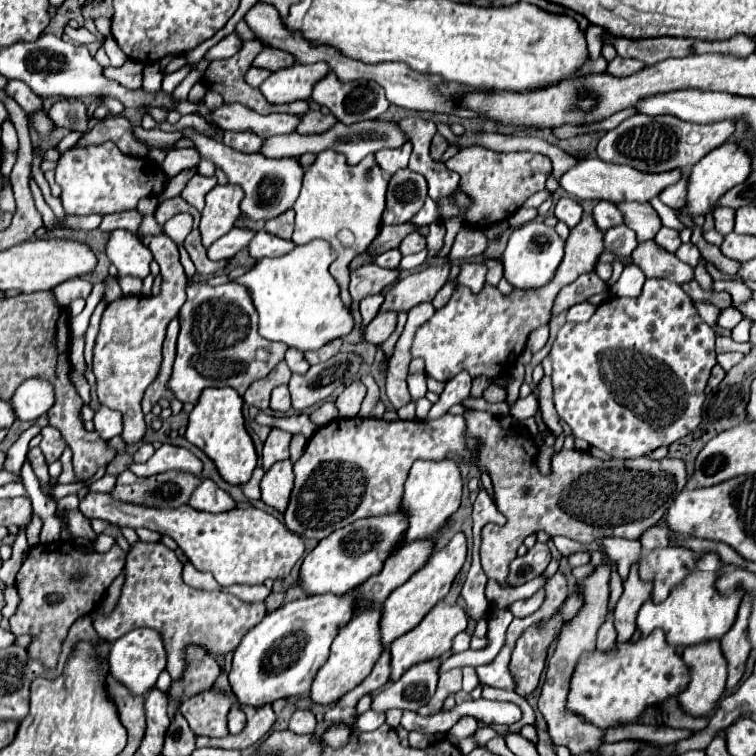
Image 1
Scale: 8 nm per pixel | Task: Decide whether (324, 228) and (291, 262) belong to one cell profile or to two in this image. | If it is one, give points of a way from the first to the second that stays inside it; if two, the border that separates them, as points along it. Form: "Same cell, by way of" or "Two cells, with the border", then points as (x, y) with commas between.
Two cells, with the border (295, 245), (305, 245), (311, 240), (316, 239), (327, 241), (335, 251), (334, 262), (329, 268), (329, 272), (331, 272), (333, 277)

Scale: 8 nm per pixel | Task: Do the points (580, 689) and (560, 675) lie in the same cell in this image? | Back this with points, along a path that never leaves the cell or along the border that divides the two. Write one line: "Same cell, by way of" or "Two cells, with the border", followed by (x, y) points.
Two cells, with the border (582, 657), (577, 662), (575, 670), (573, 670), (572, 682), (569, 684), (567, 708), (569, 712), (574, 712), (577, 713), (577, 716), (584, 717)

